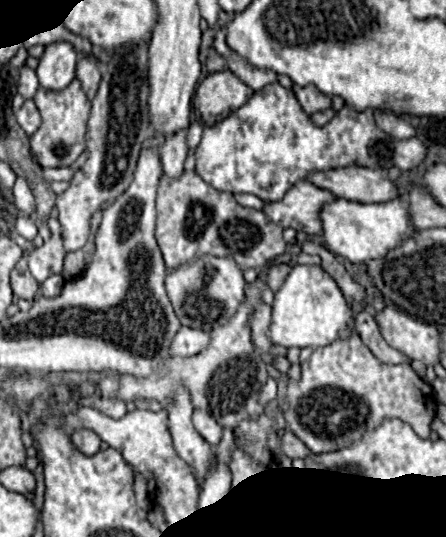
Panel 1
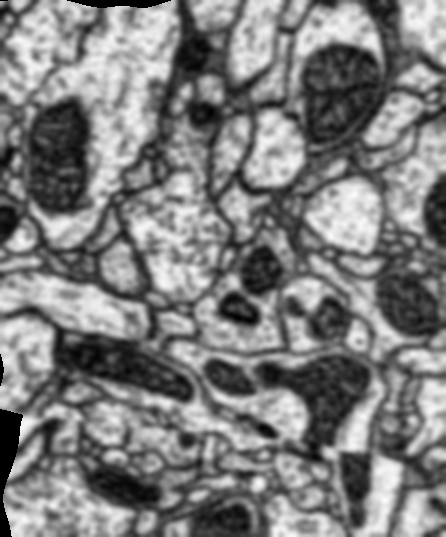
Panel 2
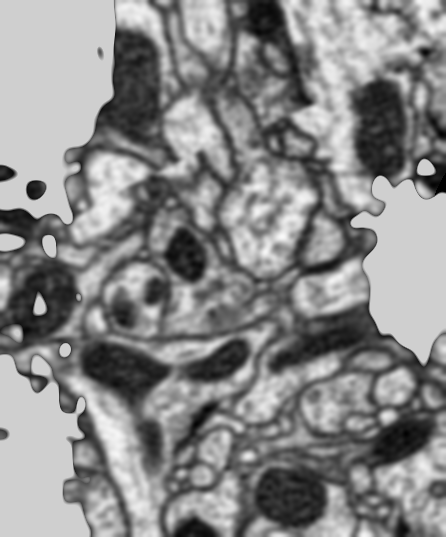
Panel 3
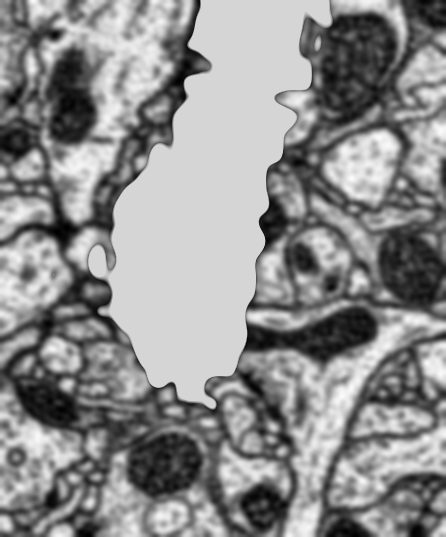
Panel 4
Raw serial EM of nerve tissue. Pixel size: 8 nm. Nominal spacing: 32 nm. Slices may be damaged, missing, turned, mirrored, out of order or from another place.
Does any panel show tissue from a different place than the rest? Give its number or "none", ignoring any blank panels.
none

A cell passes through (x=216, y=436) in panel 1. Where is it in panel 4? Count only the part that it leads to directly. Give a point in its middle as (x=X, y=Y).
(x=445, y=309)

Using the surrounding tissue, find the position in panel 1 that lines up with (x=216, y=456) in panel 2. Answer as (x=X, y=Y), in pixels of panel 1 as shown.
(x=47, y=182)

